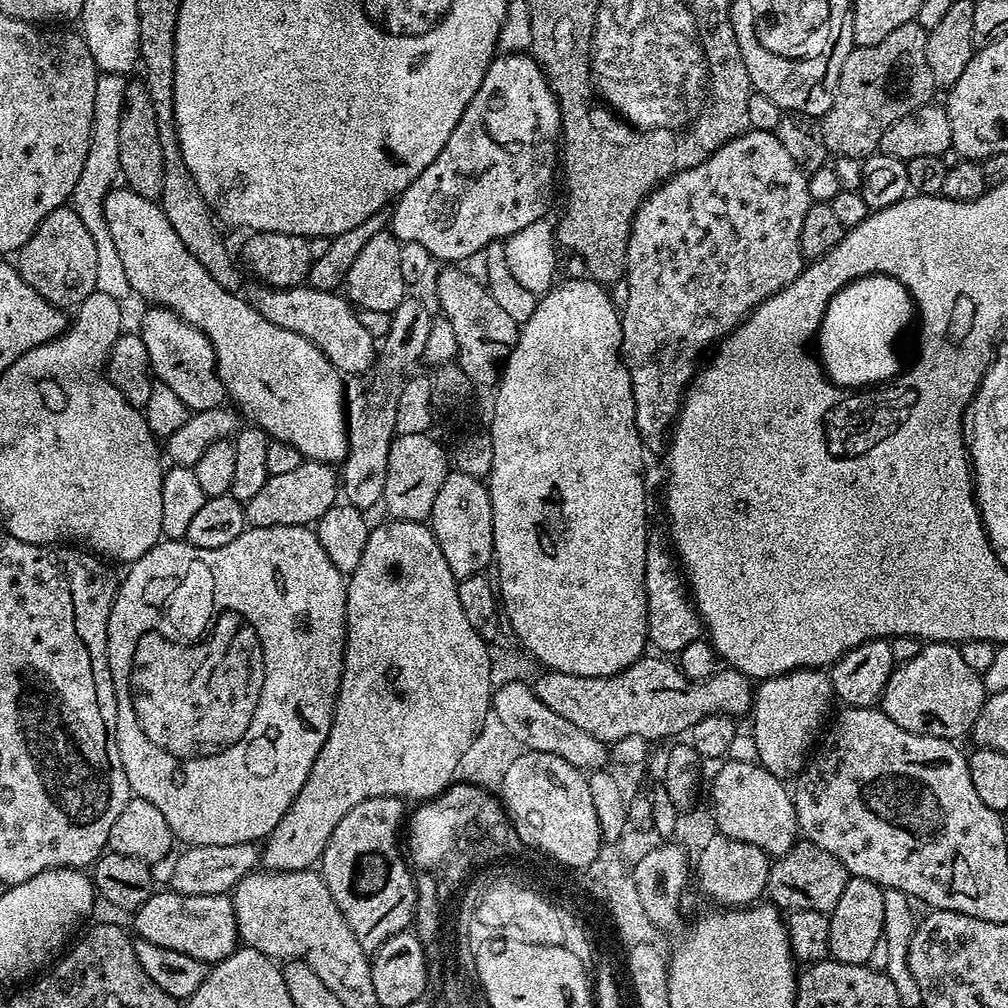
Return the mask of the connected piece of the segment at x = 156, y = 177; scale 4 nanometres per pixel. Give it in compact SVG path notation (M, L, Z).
M131 79L126 85L118 139L119 173L125 185L147 200L159 199L165 174L165 155L162 152L161 134L158 133L154 106L141 79Z

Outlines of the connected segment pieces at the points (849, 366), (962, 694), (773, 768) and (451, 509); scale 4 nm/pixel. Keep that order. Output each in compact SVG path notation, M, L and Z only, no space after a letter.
M879 274L860 276L838 290L826 306L818 333L818 359L825 376L833 384L853 390L893 379L902 368L896 357L896 316L903 314L903 304L909 300L905 284Z
M928 642L921 647L919 654L910 658L910 662L896 664L893 667L890 678L886 682L886 690L880 695L879 707L890 718L890 722L898 722L902 730L956 742L961 739L959 736L967 737L971 733L985 699L986 689L981 673L970 670L970 666L966 666L959 647L954 644Z
M799 668L797 672L759 681L752 698L750 734L754 738L754 746L758 746L760 765L783 781L799 776L821 735L824 715L831 704L834 704L832 682L824 670Z
M457 470L449 471L448 477L442 482L442 490L438 490L438 498L434 498L430 527L438 542L438 550L442 550L442 555L446 557L446 563L450 565L450 574L454 574L457 581L489 571L487 568L490 568L494 560L492 554L494 550L494 518L492 517L488 485L483 479L471 477L470 474Z

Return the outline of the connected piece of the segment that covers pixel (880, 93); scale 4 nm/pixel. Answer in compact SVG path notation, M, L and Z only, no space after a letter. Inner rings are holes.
M913 22L906 26L898 26L898 30L882 38L882 42L874 42L874 46L852 49L846 62L842 62L834 102L820 120L822 138L833 157L845 156L863 161L865 156L871 156L879 149L882 134L891 124L898 122L898 118L906 118L906 114L918 110L933 99L932 92L937 91L937 86L934 78L930 78L930 66L926 63L927 37L928 29Z

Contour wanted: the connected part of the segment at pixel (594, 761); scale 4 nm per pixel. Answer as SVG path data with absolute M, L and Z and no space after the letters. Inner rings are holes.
M519 679L497 687L492 693L491 711L527 751L555 754L583 772L597 771L607 765L610 754L607 745L591 737L586 730L572 725L566 718L559 717L538 698L527 681Z

